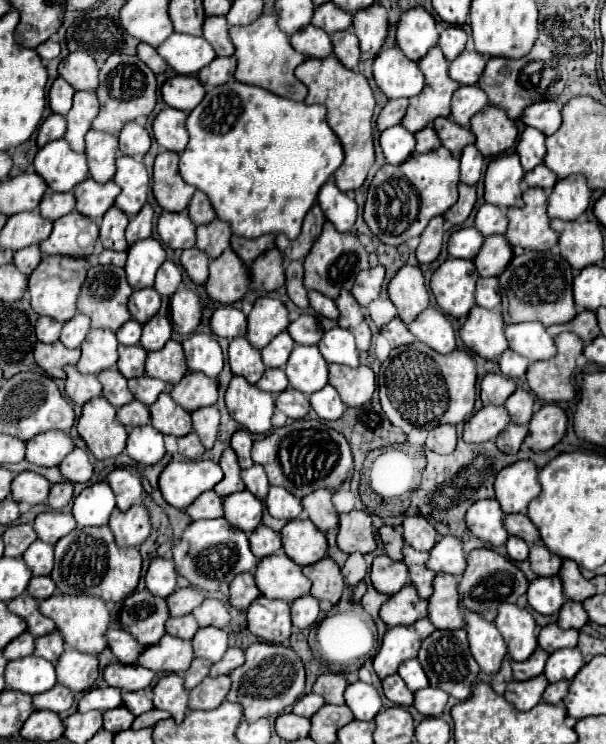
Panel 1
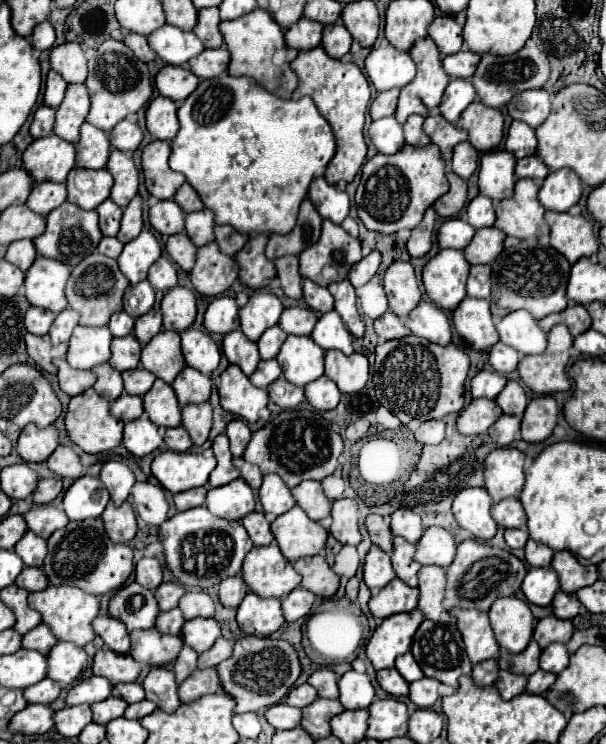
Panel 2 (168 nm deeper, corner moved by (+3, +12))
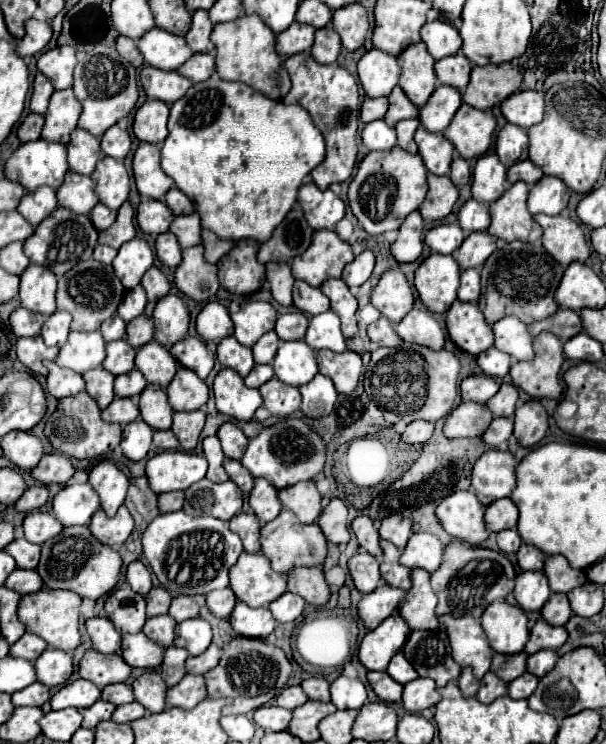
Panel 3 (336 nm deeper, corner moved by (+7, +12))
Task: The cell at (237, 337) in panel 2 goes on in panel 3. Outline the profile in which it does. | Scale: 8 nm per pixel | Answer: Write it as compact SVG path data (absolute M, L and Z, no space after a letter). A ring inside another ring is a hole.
M233 336L223 338L219 342L219 346L217 346L217 358L219 358L219 362L223 366L229 366L229 368L237 370L239 376L243 376L243 378L251 372L251 368L255 364L251 348L239 344Z

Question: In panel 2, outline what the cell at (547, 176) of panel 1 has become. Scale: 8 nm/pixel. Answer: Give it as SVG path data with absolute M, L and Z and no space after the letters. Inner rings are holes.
M527 156L523 160L517 160L517 166L515 166L517 178L543 180L547 174L549 174L549 168L539 160L539 156Z

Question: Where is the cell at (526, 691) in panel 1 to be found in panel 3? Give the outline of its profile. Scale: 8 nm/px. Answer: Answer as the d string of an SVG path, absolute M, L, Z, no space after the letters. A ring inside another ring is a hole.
M487 672L481 680L481 688L477 692L477 700L483 704L491 704L493 700L507 694L507 682L503 682L495 672Z

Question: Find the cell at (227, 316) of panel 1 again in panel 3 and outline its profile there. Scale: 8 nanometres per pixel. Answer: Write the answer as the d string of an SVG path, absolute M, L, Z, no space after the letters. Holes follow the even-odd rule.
M213 300L197 316L197 332L203 340L221 340L233 334L233 322L229 310Z

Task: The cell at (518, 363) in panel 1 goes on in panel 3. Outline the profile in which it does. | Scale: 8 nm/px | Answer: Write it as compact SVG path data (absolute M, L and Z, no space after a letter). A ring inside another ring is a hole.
M493 346L493 348L489 348L477 356L477 364L483 370L483 374L487 374L491 378L503 378L509 374L511 356Z

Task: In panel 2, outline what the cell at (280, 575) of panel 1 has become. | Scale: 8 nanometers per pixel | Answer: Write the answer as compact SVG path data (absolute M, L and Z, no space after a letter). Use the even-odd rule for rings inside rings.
M275 542L253 548L243 560L241 576L247 588L261 598L283 598L301 582L301 576L293 570L293 564L281 556Z

